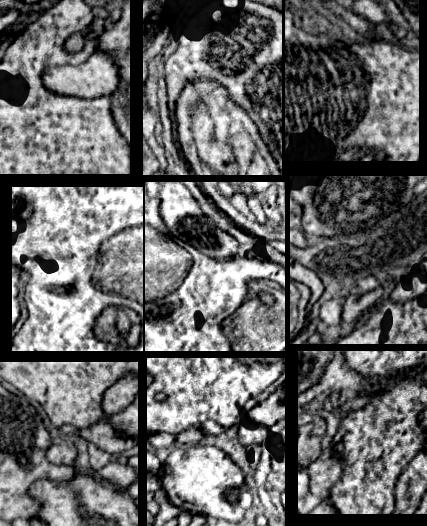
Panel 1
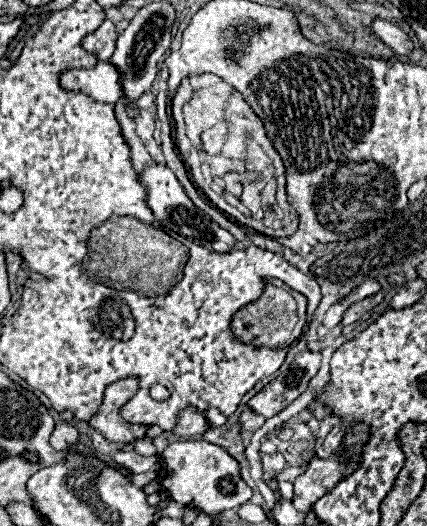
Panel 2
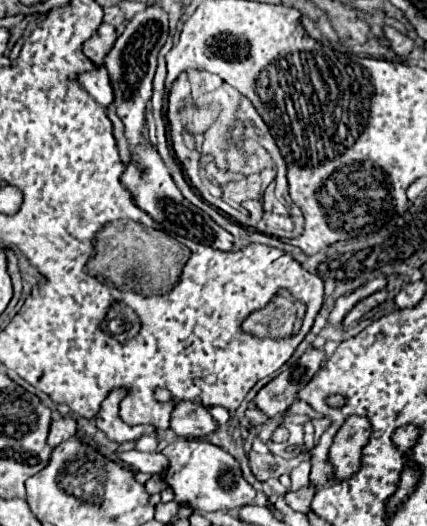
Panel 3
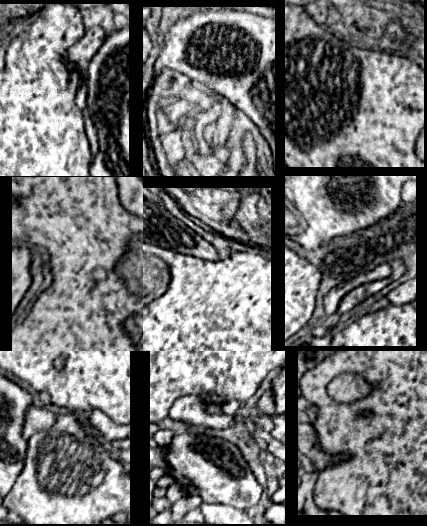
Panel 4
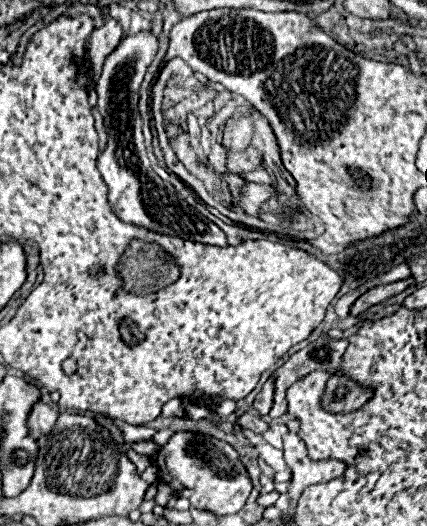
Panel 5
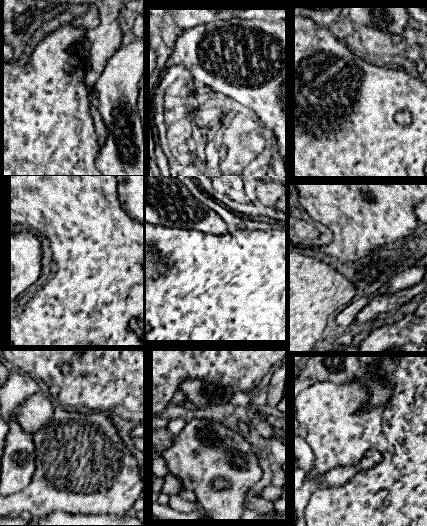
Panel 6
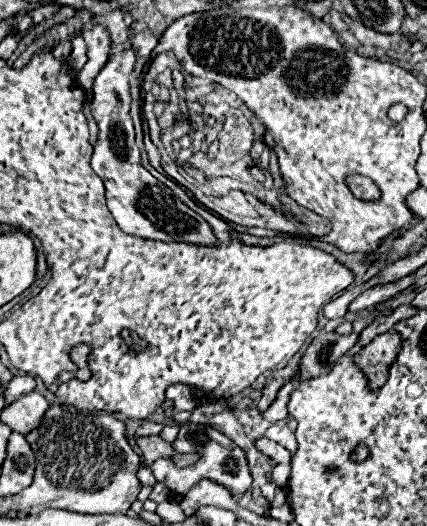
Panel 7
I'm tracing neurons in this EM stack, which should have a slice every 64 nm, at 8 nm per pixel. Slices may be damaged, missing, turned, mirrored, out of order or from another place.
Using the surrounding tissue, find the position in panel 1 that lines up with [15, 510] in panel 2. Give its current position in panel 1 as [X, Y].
[10, 520]

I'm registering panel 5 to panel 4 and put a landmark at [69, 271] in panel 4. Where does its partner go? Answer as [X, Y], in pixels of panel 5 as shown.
[58, 270]

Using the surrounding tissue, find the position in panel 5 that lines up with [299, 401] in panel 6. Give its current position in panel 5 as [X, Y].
[289, 395]

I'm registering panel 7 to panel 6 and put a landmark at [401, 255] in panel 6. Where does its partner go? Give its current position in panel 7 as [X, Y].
[396, 246]

